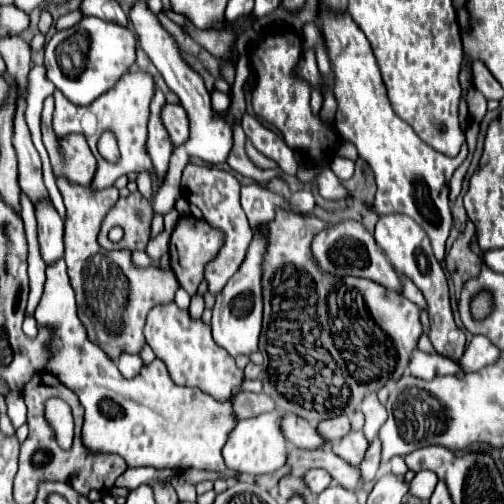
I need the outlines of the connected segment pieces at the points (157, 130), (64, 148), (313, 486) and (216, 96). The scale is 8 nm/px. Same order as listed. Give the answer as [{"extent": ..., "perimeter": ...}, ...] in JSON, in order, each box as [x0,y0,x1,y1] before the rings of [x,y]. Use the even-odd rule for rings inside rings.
[{"extent":[147,89,173,171],"perimeter":[[[161,89],[155,91],[155,97],[151,101],[151,117],[149,117],[149,139],[147,139],[147,149],[153,159],[153,165],[157,171],[167,171],[169,169],[169,157],[173,153],[173,145],[169,141],[169,133],[165,133],[161,125],[161,105],[165,105],[165,95]]]},{"extent":[41,95,97,186],"perimeter":[[[51,95],[45,99],[41,115],[41,133],[43,144],[51,157],[53,173],[55,177],[65,177],[72,183],[88,186],[95,175],[97,161],[83,135],[67,135],[61,141],[55,137],[52,129],[54,108],[54,97]]]},{"extent":[303,469,331,493],"perimeter":[[[309,469],[303,479],[313,493],[321,493],[331,485],[331,475],[325,469]]]},{"extent":[211,91,231,113],"perimeter":[[[213,91],[211,93],[211,101],[213,101],[213,109],[217,111],[217,113],[223,113],[227,107],[229,107],[229,103],[231,103],[231,97],[227,95],[227,93],[221,93],[221,91]]]}]

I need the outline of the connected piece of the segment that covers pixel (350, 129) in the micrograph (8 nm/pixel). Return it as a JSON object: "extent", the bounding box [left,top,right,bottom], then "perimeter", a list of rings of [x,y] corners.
{"extent":[321,9,467,261],"perimeter":[[[321,9],[321,21],[325,21],[321,25],[321,31],[329,51],[335,75],[333,91],[339,103],[335,129],[339,137],[351,141],[357,147],[359,157],[365,159],[371,165],[371,169],[375,169],[375,181],[377,181],[375,211],[379,215],[405,213],[411,219],[415,219],[427,231],[435,257],[443,261],[445,241],[449,237],[453,221],[447,199],[449,195],[447,183],[455,173],[455,169],[465,161],[467,145],[463,143],[457,157],[441,155],[433,151],[429,145],[425,145],[415,135],[411,125],[405,123],[401,117],[397,117],[397,113],[393,113],[375,55],[359,25],[355,25],[355,21],[347,13],[331,15],[325,9]]]}

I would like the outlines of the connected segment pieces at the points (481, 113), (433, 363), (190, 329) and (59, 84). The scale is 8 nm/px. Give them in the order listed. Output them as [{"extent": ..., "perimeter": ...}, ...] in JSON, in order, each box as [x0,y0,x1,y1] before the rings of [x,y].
[{"extent":[467,85,488,122],"perimeter":[[[471,85],[467,94],[467,105],[469,109],[469,115],[476,122],[481,122],[488,111],[487,100],[482,93],[475,89],[474,85]]]},{"extent":[409,349,463,381],"perimeter":[[[419,349],[413,351],[413,357],[409,361],[409,369],[415,377],[425,379],[425,381],[431,381],[435,375],[463,375],[463,369],[455,361],[451,361],[443,355],[425,353]]]},{"extent":[145,303,243,401],"perimeter":[[[175,303],[155,305],[149,311],[145,339],[155,355],[167,365],[169,375],[177,381],[177,385],[199,387],[201,391],[223,401],[229,399],[233,387],[243,383],[243,371],[235,365],[235,359],[213,341],[211,327],[203,323],[203,319],[193,319],[187,309],[179,309]]]},{"extent":[45,17,137,105],"perimeter":[[[85,17],[75,27],[57,31],[45,43],[45,67],[47,77],[55,83],[55,87],[73,103],[89,105],[105,91],[113,89],[123,73],[137,59],[137,39],[129,27],[121,27],[111,21],[103,21],[97,17]]]}]

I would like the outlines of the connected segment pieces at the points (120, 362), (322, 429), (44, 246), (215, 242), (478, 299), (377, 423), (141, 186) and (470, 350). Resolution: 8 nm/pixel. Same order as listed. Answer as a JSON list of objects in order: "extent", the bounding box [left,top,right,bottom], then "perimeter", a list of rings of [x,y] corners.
[{"extent":[117,353,145,379],"perimeter":[[[125,353],[125,355],[121,355],[117,359],[117,367],[119,367],[119,371],[121,371],[123,377],[131,379],[131,377],[137,377],[137,373],[141,373],[141,369],[145,367],[145,363],[143,363],[143,359],[139,355],[127,355]]]},{"extent":[319,415,351,443],"perimeter":[[[337,415],[333,419],[319,423],[319,433],[333,443],[339,441],[341,437],[345,437],[345,433],[349,433],[349,431],[351,431],[351,421],[347,415]]]},{"extent":[35,205,63,263],"perimeter":[[[35,205],[39,247],[45,263],[53,263],[63,257],[63,219],[53,205]]]},{"extent":[171,215,223,295],"perimeter":[[[183,215],[177,221],[177,227],[171,235],[171,269],[179,279],[179,285],[187,289],[189,295],[193,295],[199,287],[199,283],[203,281],[203,273],[205,273],[205,265],[217,255],[217,249],[221,249],[221,241],[223,233],[219,229],[213,229],[205,219],[197,219],[193,215]]]},{"extent":[471,291,493,321],"perimeter":[[[481,291],[473,297],[471,311],[473,311],[473,317],[477,317],[477,321],[481,321],[481,317],[487,317],[489,309],[493,309],[493,295],[491,293]]]},{"extent":[361,393,387,441],"perimeter":[[[371,393],[369,397],[363,399],[361,403],[361,411],[365,413],[365,427],[363,427],[363,433],[369,441],[373,441],[381,429],[381,425],[385,423],[385,417],[387,417],[387,409],[385,405],[379,401],[377,393]]]},{"extent":[136,172,152,200],"perimeter":[[[147,172],[138,174],[136,180],[139,192],[148,200],[152,199],[151,175]]]},{"extent":[461,335,501,371],"perimeter":[[[477,335],[471,339],[469,347],[465,349],[463,357],[461,357],[461,365],[465,371],[479,371],[487,365],[497,363],[501,357],[501,351],[483,335]]]}]

